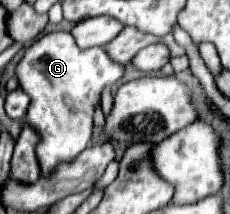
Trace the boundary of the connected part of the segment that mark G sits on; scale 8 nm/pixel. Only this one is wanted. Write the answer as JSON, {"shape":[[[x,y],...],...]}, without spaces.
{"shape":[[[49,32],[41,36],[37,42],[33,42],[27,50],[21,62],[17,64],[17,78],[23,92],[31,96],[31,108],[25,116],[25,120],[39,132],[41,142],[37,144],[37,156],[41,164],[41,174],[51,172],[59,160],[73,160],[79,152],[83,152],[89,146],[91,132],[93,132],[93,116],[97,106],[101,104],[101,94],[105,86],[117,84],[125,76],[125,66],[121,62],[115,62],[109,58],[105,48],[79,48],[75,38],[69,32]]]}

